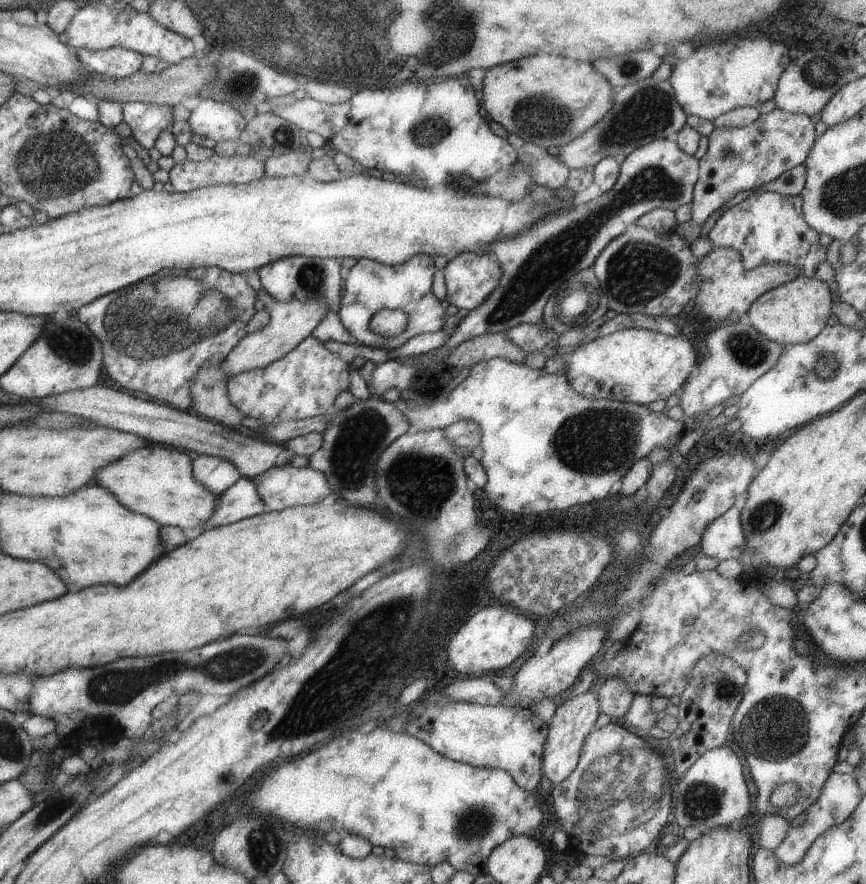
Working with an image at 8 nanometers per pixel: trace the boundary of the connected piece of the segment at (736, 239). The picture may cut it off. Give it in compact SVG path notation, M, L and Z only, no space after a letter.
M774 191L754 193L740 204L726 209L708 233L716 247L734 248L742 256L747 269L768 263L792 264L801 274L816 278L822 262L827 261L827 248L820 244L820 237L805 220L801 195L784 196Z

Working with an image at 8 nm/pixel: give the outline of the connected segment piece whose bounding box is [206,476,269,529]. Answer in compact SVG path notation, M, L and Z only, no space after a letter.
M240 477L240 480L218 495L214 514L206 522L206 529L234 524L239 520L267 513L268 507L258 496L254 480Z

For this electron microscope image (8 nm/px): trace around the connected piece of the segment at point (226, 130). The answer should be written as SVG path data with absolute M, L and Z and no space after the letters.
M202 98L187 121L193 134L212 138L214 142L243 139L247 125L240 111L234 110L226 102L216 102L212 98Z

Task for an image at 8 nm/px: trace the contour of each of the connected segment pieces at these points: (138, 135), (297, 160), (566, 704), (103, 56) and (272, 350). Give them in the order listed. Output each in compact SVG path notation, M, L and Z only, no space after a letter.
M146 102L122 105L123 121L130 126L134 139L145 149L155 146L161 132L174 124L174 108Z
M300 149L296 152L284 156L270 157L265 159L264 172L266 177L282 177L302 176L309 170L311 157L311 149Z
M596 684L585 693L563 700L550 720L548 736L544 749L541 751L541 761L542 772L553 785L564 782L578 766L584 739L588 733L593 731L594 724L600 716L598 695Z
M112 47L100 50L78 48L77 58L88 70L99 75L108 75L121 79L134 74L143 66L142 54L122 47Z
M264 288L257 293L257 298L260 305L264 307L270 314L270 322L258 332L247 333L236 346L230 350L225 360L220 363L224 374L228 378L232 378L237 374L242 374L249 370L256 370L257 368L266 368L269 364L280 360L286 356L291 350L294 350L302 340L308 338L312 334L312 330L316 328L329 310L324 300L293 300L290 302L280 302L274 300L270 293Z

